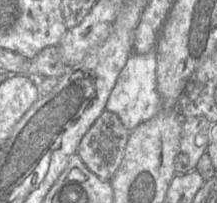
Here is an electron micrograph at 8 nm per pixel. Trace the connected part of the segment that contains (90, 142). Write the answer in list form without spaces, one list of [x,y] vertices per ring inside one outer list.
[[[104,110],[81,139],[77,154],[92,173],[110,181],[122,161],[128,136],[118,116]]]

